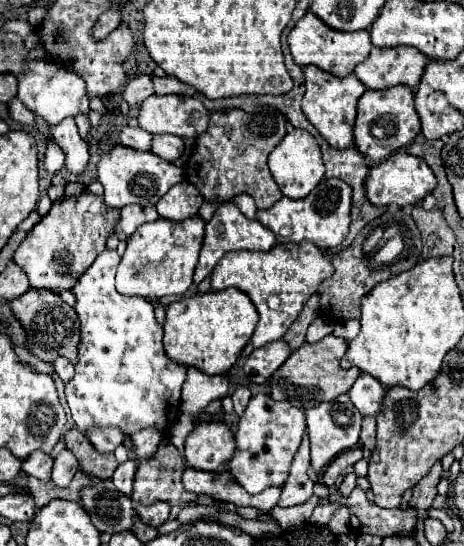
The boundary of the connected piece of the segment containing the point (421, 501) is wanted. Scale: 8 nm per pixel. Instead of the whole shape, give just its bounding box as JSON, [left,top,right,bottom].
[408,462,442,520]

